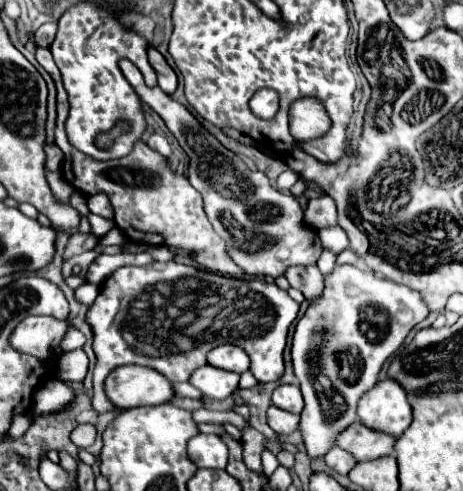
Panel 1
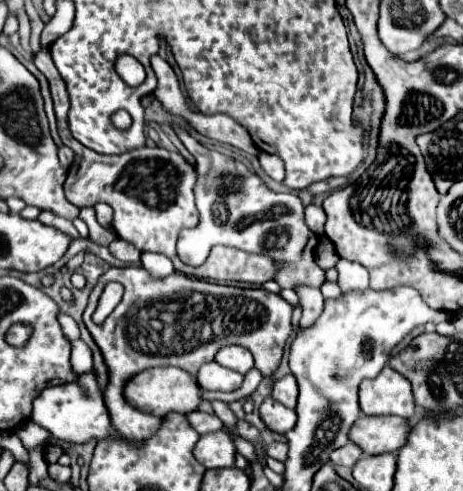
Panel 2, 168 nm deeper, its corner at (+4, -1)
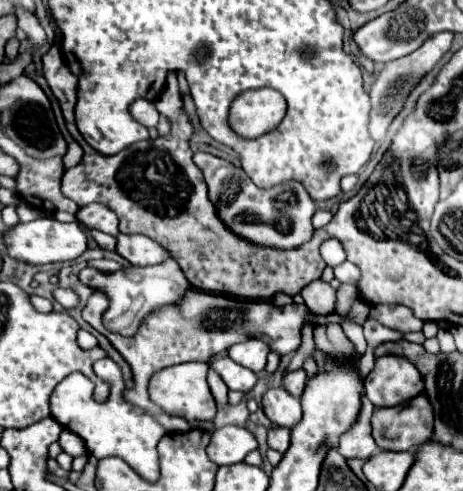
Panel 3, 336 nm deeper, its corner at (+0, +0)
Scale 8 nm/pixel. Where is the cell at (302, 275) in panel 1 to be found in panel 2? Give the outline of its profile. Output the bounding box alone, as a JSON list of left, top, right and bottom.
[296,287,324,327]

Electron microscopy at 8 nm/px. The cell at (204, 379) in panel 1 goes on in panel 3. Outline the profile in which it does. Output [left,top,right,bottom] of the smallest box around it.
[210,356,258,392]

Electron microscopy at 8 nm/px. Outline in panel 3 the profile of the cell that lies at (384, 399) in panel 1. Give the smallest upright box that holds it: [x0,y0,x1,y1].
[364,356,424,408]

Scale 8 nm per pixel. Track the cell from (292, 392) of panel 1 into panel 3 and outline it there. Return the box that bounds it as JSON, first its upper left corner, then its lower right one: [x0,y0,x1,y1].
[282,370,306,398]

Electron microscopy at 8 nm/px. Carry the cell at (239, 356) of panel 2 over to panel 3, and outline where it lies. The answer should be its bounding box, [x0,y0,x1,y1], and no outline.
[228,340,268,374]

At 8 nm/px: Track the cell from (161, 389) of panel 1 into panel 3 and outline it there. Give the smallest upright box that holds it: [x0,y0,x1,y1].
[148,362,216,420]

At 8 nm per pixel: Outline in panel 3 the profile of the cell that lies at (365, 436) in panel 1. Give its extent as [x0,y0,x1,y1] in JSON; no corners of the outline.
[372,394,434,450]

